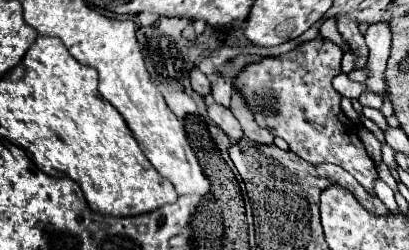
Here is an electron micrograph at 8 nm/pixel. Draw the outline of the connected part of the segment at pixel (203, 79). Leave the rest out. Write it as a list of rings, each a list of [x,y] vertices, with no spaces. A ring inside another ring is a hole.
[[[193,67],[191,71],[189,71],[189,79],[191,79],[191,87],[199,93],[199,95],[209,95],[211,93],[211,81],[209,81],[209,77],[207,75],[203,75],[201,71],[199,71],[199,67]]]

